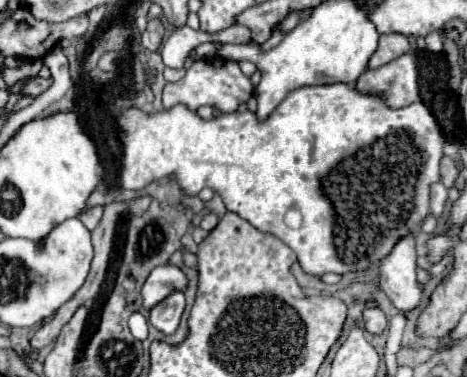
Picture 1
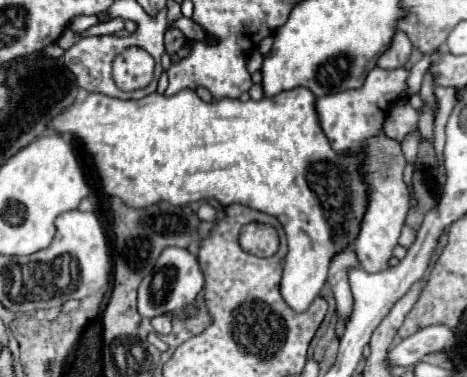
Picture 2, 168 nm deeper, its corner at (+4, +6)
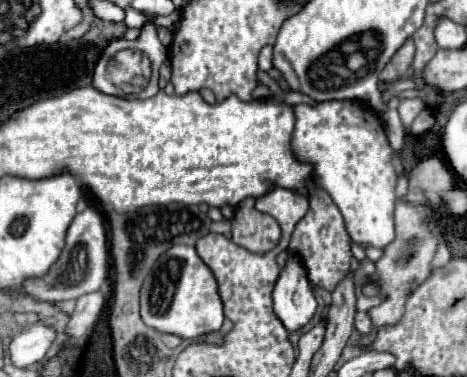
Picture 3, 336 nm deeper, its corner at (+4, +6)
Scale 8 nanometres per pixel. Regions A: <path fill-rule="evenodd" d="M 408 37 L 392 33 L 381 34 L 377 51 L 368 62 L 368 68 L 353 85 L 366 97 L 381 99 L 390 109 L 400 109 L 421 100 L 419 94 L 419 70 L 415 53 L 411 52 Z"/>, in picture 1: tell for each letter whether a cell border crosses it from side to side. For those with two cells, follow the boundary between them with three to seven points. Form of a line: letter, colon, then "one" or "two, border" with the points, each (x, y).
A: two, border (410, 52), (408, 51), (400, 55), (385, 65), (373, 69), (368, 68)

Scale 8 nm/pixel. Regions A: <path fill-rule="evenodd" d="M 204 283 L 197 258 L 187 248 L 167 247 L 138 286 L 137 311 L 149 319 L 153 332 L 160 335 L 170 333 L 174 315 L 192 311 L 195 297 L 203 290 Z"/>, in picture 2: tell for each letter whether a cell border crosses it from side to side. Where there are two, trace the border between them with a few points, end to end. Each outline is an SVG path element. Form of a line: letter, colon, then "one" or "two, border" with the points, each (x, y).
A: two, border (173, 315), (170, 312), (164, 312), (161, 315), (153, 316), (149, 320)

